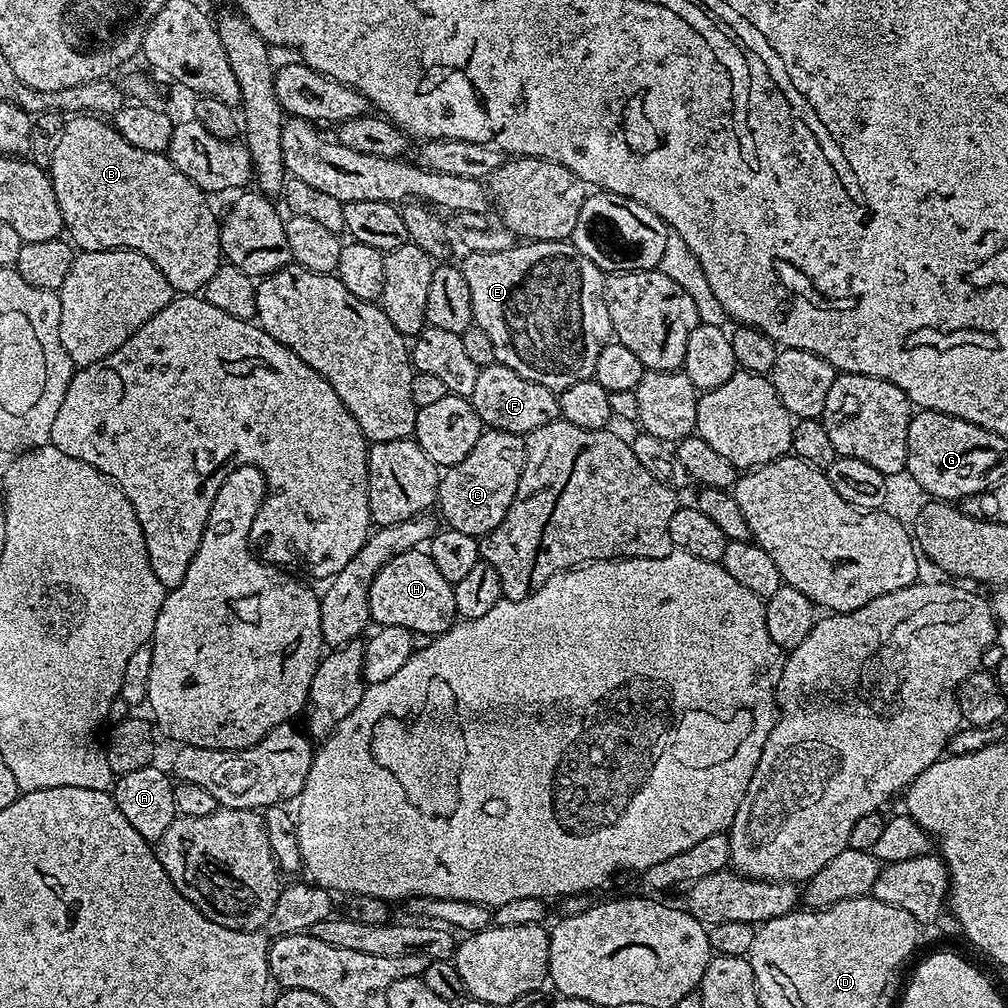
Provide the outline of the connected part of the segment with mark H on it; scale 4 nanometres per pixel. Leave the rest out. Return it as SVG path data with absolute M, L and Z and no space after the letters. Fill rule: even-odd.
M427 551L403 552L390 558L390 562L386 562L386 566L382 566L376 572L374 582L368 587L368 614L377 625L402 626L413 634L420 635L421 632L424 638L435 638L457 623L456 589L450 582L446 582L446 578L442 578L441 572L434 567Z

